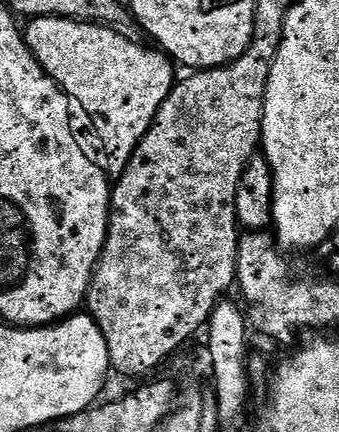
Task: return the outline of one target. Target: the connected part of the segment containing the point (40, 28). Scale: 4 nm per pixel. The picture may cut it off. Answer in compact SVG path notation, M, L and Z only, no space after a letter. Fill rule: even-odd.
M37 16L27 24L24 40L34 58L58 86L84 100L88 112L96 116L91 127L100 131L103 155L112 159L111 171L123 172L137 142L150 130L160 104L172 93L173 61L159 47L147 48L107 24L71 20L69 16Z

